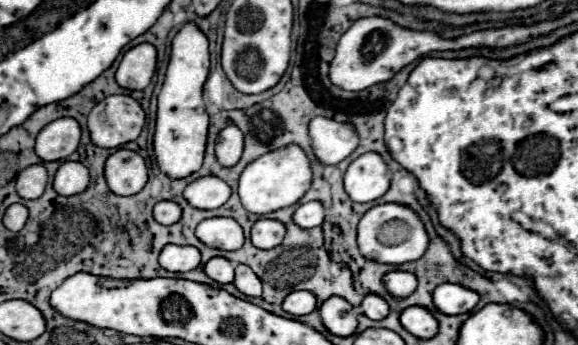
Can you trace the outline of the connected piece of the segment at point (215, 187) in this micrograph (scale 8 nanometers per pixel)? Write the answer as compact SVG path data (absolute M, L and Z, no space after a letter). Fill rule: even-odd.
M213 175L199 177L185 187L185 199L197 209L217 209L231 195L231 187Z

